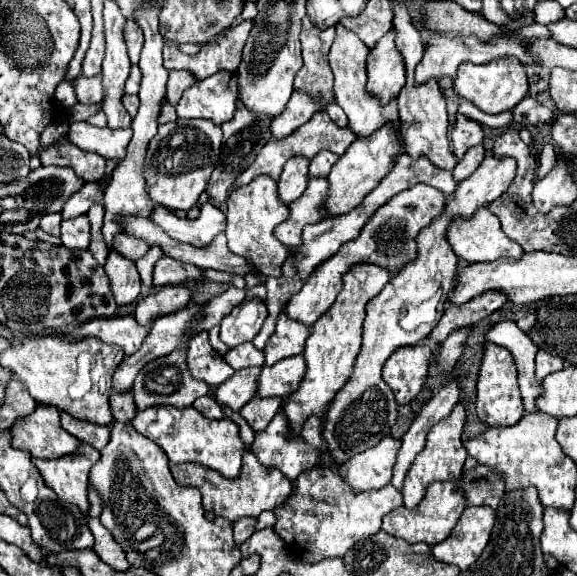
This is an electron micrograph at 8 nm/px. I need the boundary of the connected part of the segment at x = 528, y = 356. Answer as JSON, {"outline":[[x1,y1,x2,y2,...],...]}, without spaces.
{"outline":[[515,321,495,323,485,333,485,339,511,351,511,355,515,359,515,365,517,365,517,371,519,371,519,387,521,387,525,411,529,411,529,413,537,411,535,399,539,397,541,387,539,387,539,381,535,379,537,347,533,345,533,341,517,327]]}

